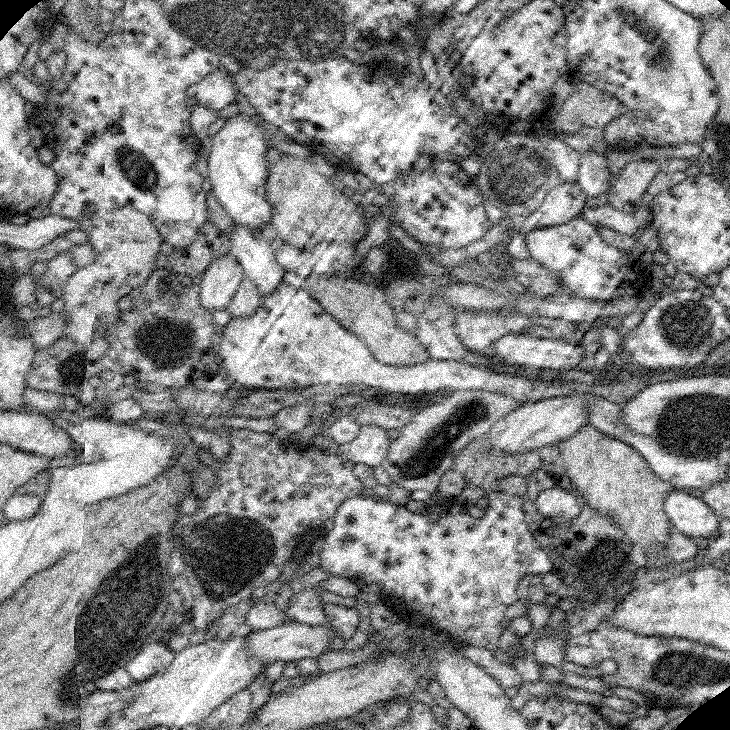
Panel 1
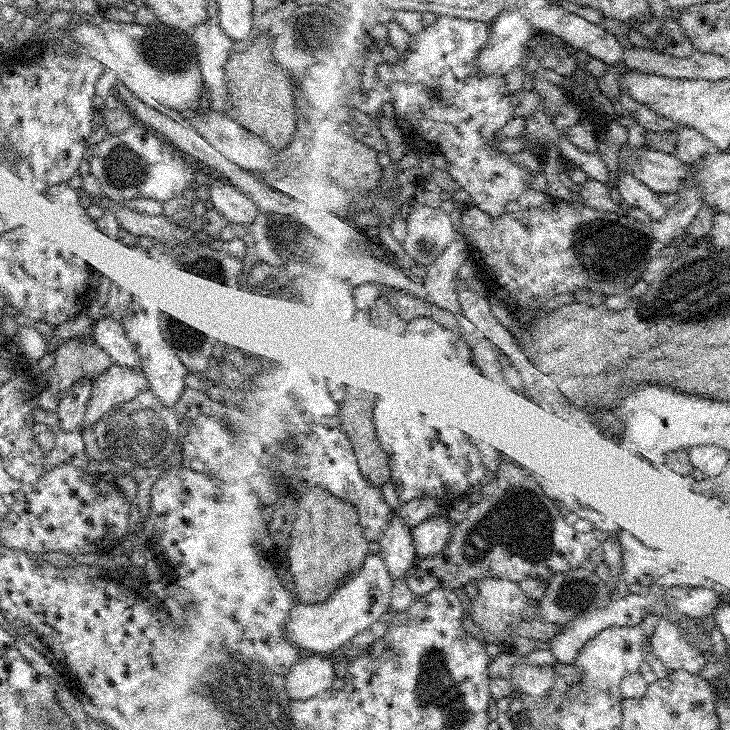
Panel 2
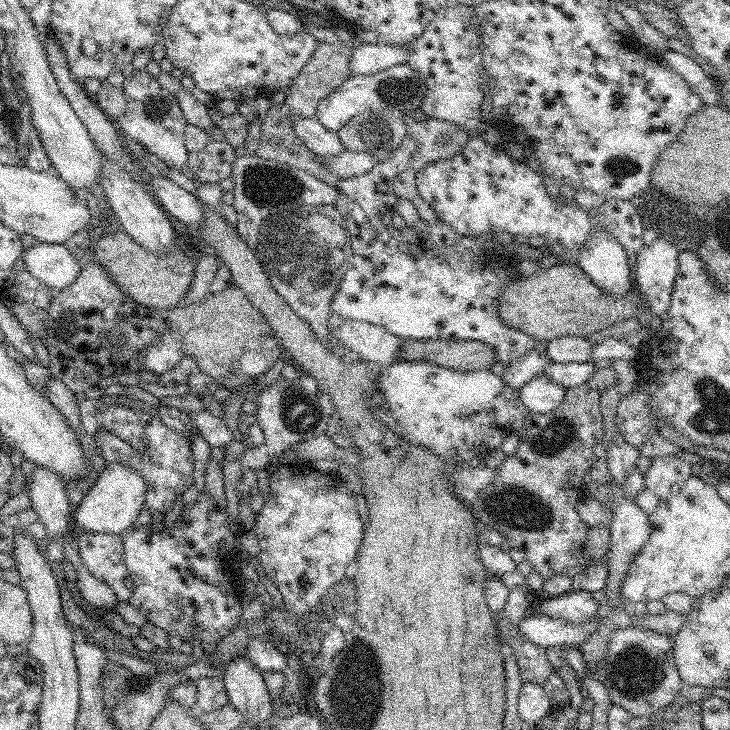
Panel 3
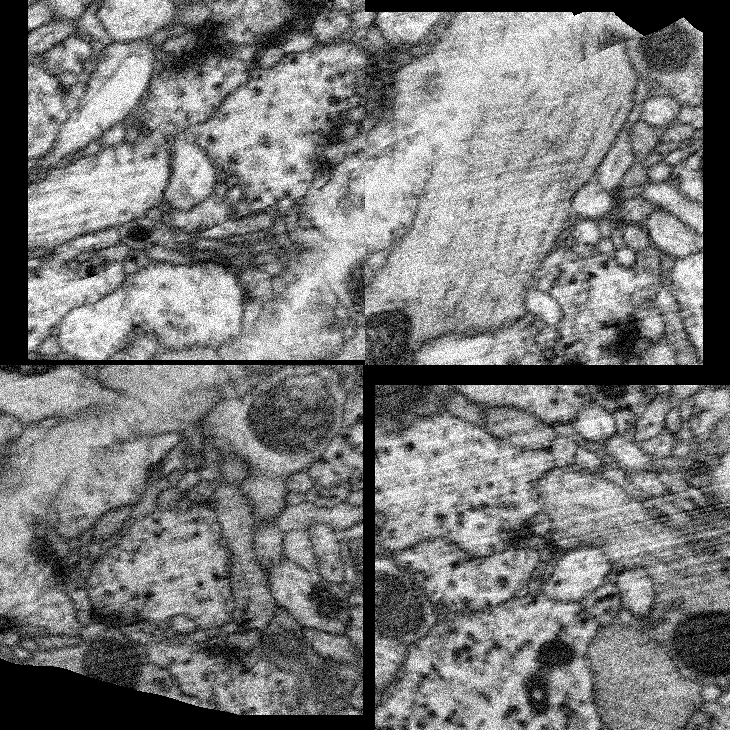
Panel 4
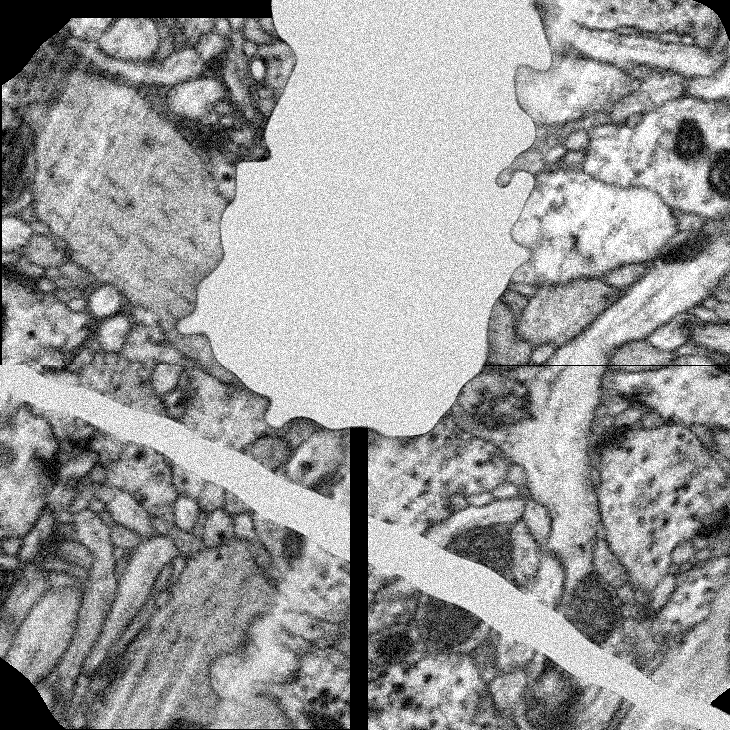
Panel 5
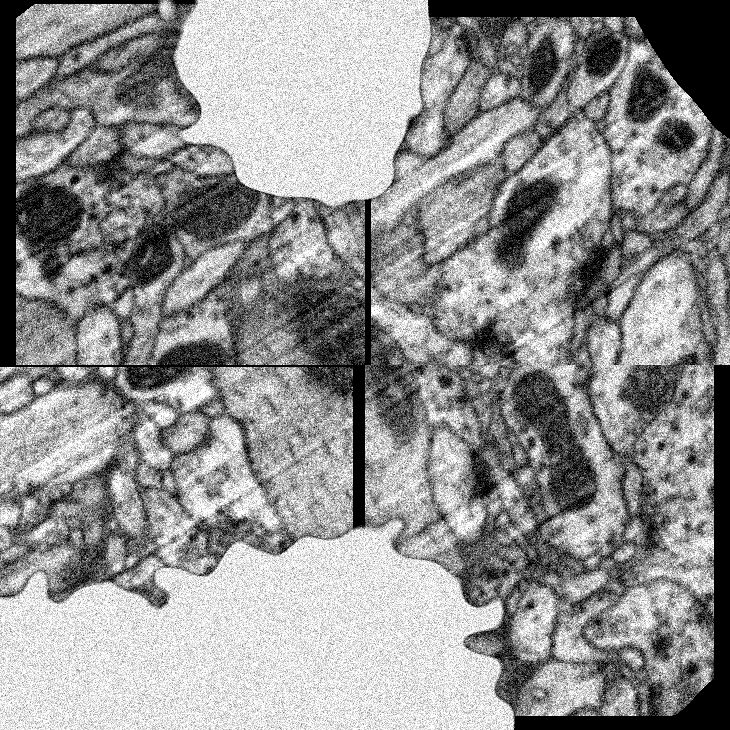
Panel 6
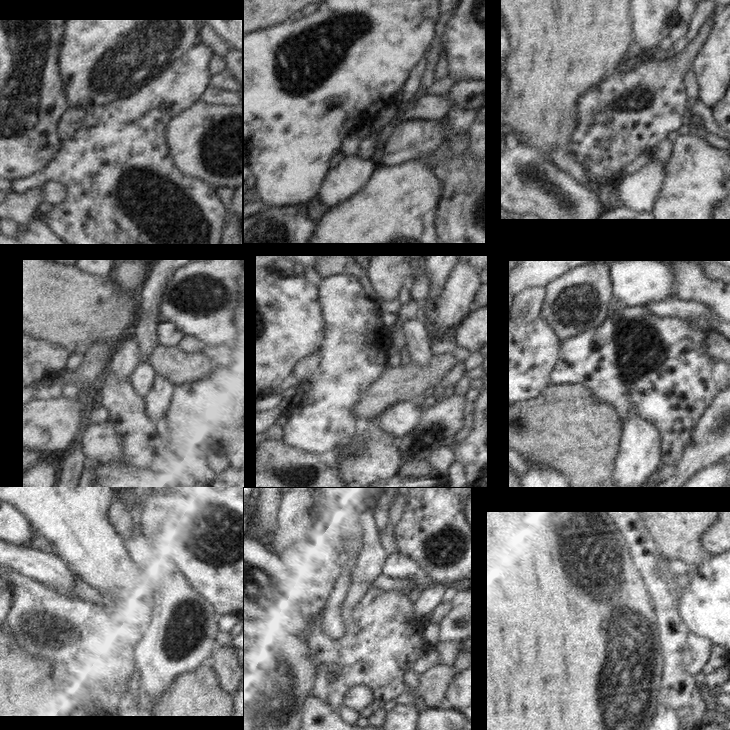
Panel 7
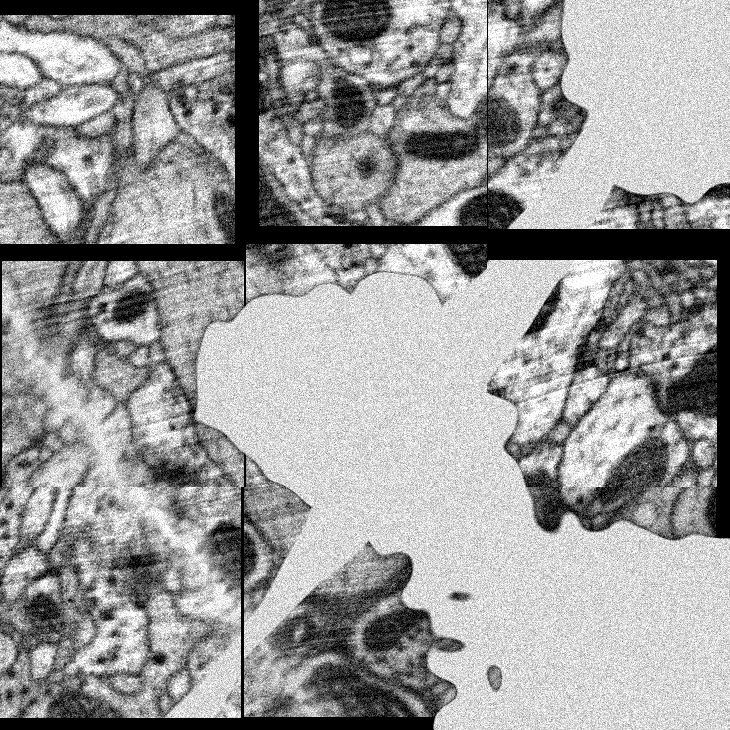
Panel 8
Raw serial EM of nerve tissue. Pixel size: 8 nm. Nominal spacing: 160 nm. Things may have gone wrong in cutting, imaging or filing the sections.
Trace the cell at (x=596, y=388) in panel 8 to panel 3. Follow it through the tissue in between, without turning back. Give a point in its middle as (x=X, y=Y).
(x=116, y=500)

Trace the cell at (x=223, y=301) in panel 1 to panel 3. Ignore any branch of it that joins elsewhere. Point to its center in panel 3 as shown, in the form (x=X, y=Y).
(x=543, y=394)

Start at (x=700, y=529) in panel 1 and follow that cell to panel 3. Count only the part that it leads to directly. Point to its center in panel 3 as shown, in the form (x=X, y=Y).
(x=54, y=265)

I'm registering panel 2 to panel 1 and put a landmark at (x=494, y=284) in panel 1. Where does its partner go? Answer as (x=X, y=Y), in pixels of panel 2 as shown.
(x=232, y=363)

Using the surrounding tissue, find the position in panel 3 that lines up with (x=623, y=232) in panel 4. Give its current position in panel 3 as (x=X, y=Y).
(x=551, y=580)

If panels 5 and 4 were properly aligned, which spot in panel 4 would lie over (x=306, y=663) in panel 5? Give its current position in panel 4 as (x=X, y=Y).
(x=535, y=604)

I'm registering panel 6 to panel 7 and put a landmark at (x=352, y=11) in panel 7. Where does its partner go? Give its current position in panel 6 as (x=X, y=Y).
(x=521, y=187)

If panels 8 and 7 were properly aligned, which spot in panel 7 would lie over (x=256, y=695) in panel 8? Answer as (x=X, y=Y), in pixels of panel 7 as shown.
(x=405, y=646)

